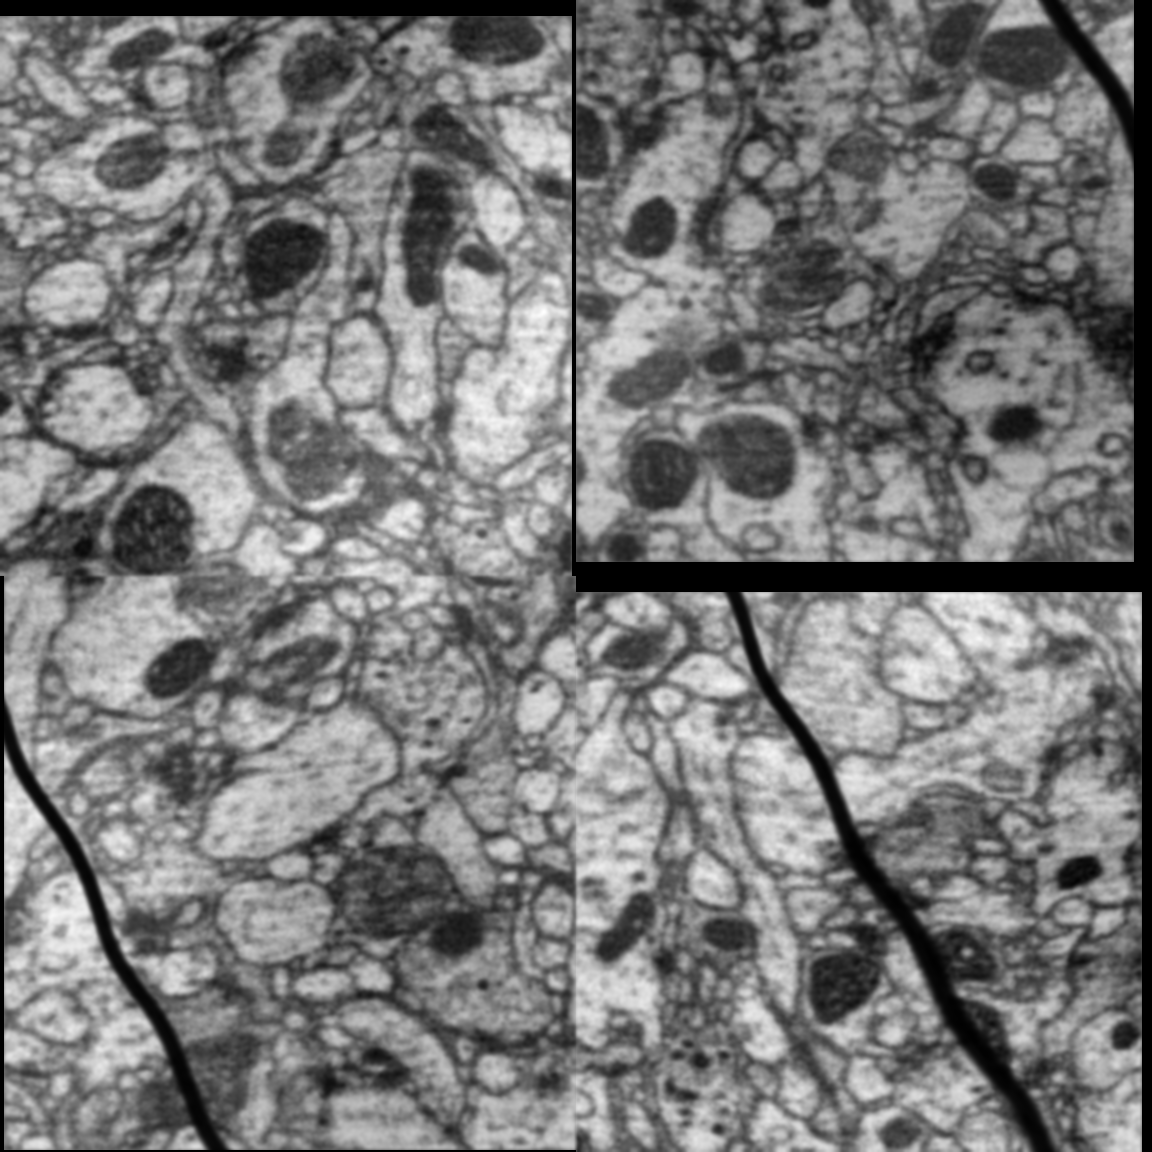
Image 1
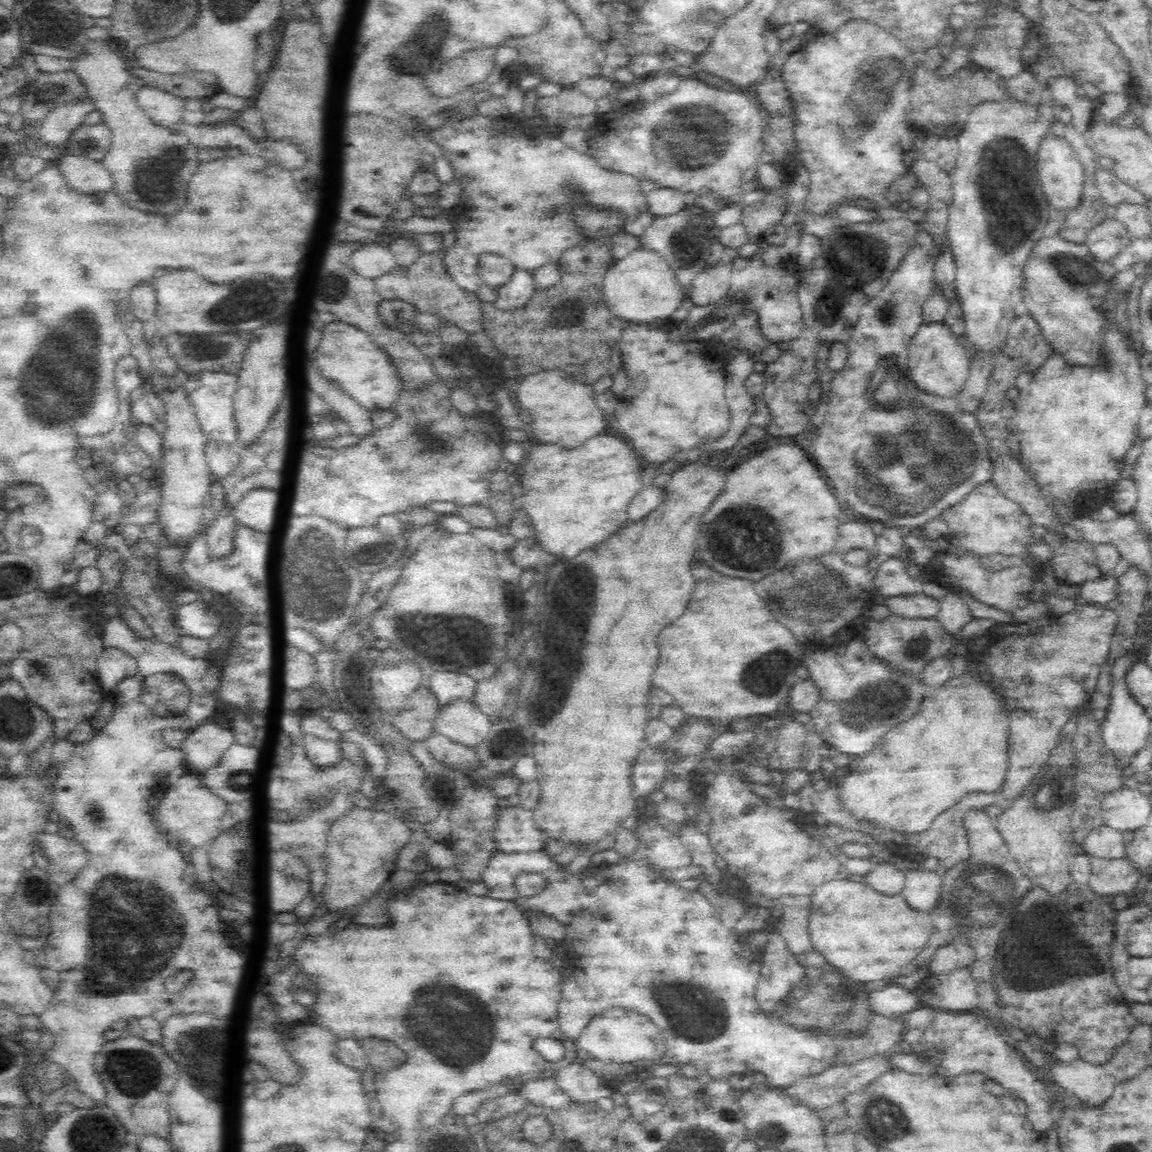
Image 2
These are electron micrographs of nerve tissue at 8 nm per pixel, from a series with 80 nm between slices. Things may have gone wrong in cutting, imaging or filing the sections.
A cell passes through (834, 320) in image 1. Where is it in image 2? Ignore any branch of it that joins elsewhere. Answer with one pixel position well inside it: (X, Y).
(277, 883)

